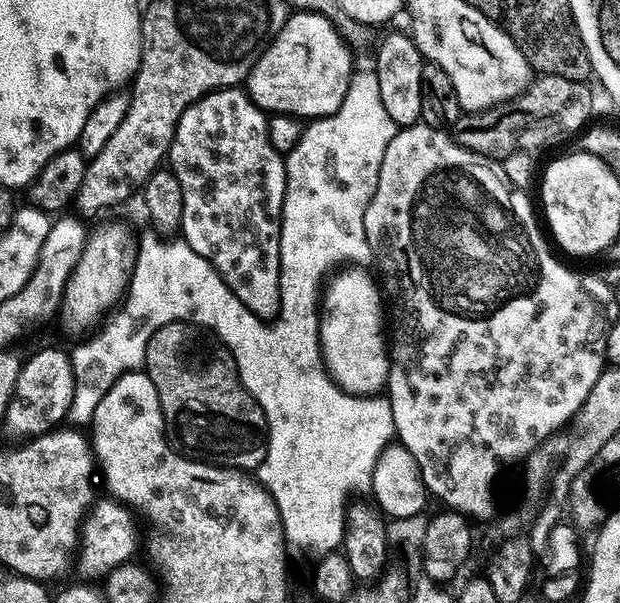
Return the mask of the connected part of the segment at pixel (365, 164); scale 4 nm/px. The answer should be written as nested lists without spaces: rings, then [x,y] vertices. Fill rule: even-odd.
[[[356,70],[349,87],[337,113],[310,120],[302,128],[302,138],[297,141],[296,147],[285,155],[287,195],[283,198],[279,254],[281,305],[274,321],[259,319],[252,311],[245,309],[245,305],[228,297],[227,286],[219,278],[217,269],[213,269],[213,265],[209,265],[209,261],[198,255],[187,242],[167,242],[153,230],[147,229],[144,235],[138,236],[136,265],[117,310],[102,324],[103,331],[96,330],[96,335],[88,343],[69,351],[75,384],[66,422],[87,425],[93,413],[97,413],[97,405],[101,405],[101,397],[105,397],[107,390],[126,371],[138,371],[144,366],[147,346],[157,329],[170,323],[190,321],[218,335],[233,353],[239,379],[261,405],[267,418],[267,452],[265,461],[261,461],[257,469],[257,478],[270,492],[281,513],[288,544],[312,547],[315,553],[334,551],[342,544],[351,491],[358,487],[370,488],[377,457],[396,438],[390,402],[383,397],[348,395],[328,375],[323,361],[324,352],[319,349],[321,288],[325,283],[323,267],[329,267],[341,259],[359,263],[363,261],[361,259],[372,258],[371,247],[365,237],[365,209],[375,192],[375,177],[381,169],[383,148],[389,145],[393,134],[389,113],[381,105],[381,93],[375,90],[374,74],[364,75]]]

